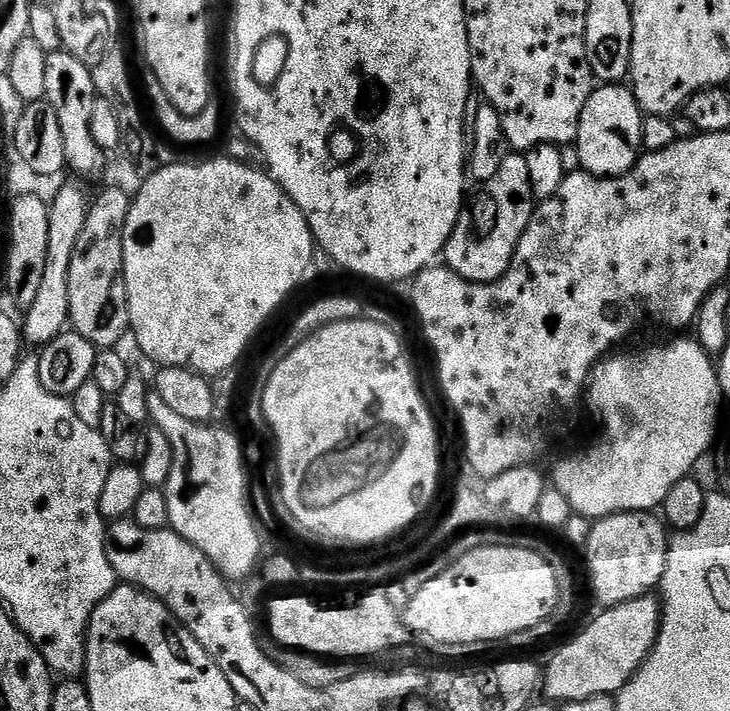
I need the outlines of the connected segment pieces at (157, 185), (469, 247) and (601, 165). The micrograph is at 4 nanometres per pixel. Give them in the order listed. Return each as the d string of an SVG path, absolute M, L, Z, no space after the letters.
M223 158L224 160L204 160L201 164L172 164L169 168L157 167L155 171L147 177L148 180L140 188L140 193L132 196L132 205L130 206L130 214L126 218L126 226L124 227L124 237L122 238L122 258L124 259L124 285L126 286L126 298L128 299L128 323L130 325L131 335L136 335L136 344L149 356L152 360L157 360L157 365L167 366L169 368L190 368L193 372L201 373L209 378L218 375L220 372L228 368L236 368L239 365L240 355L248 348L248 343L256 336L256 331L263 326L268 320L268 315L291 294L296 288L296 283L304 276L304 271L314 264L314 241L312 239L312 231L306 222L306 218L302 214L302 210L298 210L298 206L294 206L294 202L285 194L281 188L276 185L276 181L268 175L267 171L261 170L259 167L251 168L251 163L233 160L231 158Z
M506 154L502 158L502 166L498 166L494 178L483 181L477 188L480 189L473 196L471 193L466 206L460 211L460 217L450 234L448 245L444 247L442 260L447 267L471 284L493 284L506 274L516 253L518 242L534 211L534 197L530 186L530 173L526 167L526 158L523 154Z
M623 83L593 87L580 114L574 141L581 169L591 176L621 176L630 171L642 155L643 121L642 109L631 87Z

